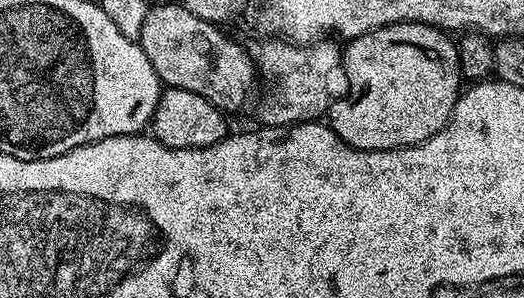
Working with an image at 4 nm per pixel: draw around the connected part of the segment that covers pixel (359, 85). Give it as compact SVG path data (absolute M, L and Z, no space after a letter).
M418 22L382 26L347 41L342 59L348 92L328 108L326 123L350 147L367 152L409 148L438 134L452 117L462 91L460 50L441 28Z

